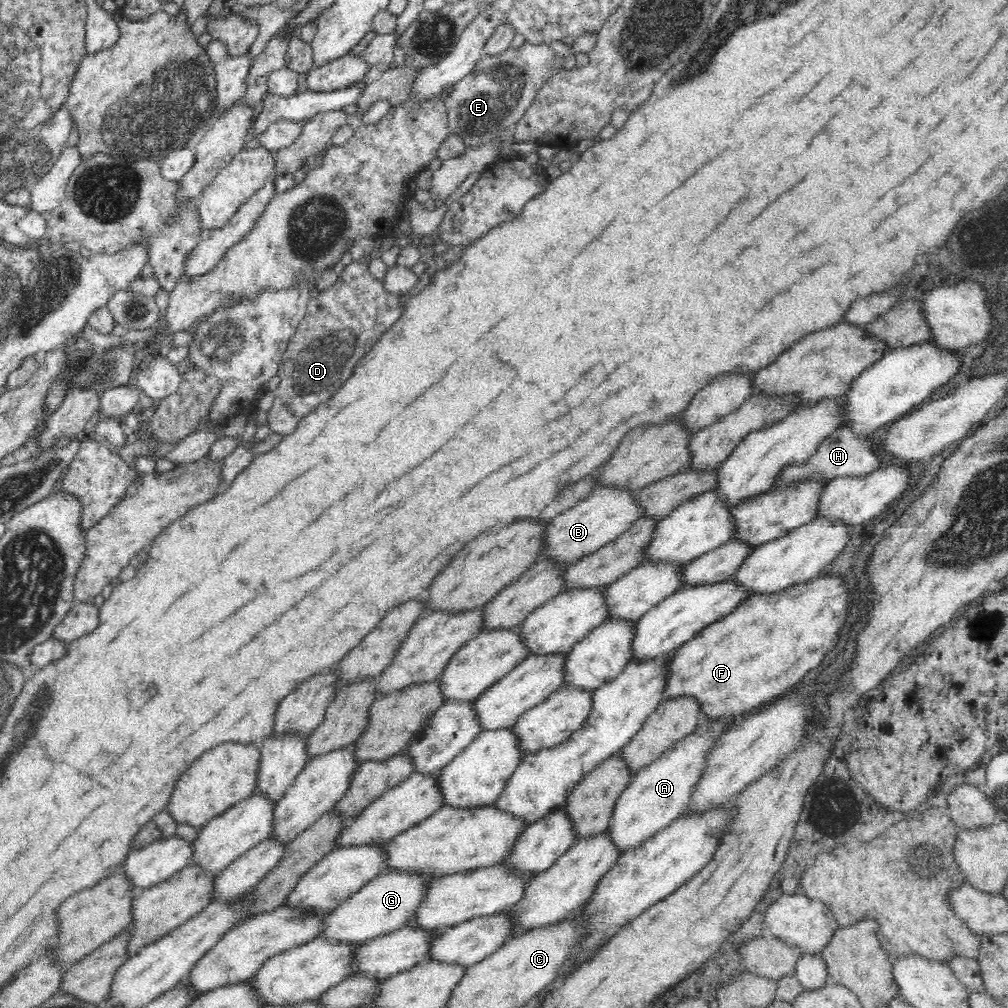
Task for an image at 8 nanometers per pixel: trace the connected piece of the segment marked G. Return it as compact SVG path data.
M386 871L376 875L336 908L326 912L319 922L320 930L316 937L332 943L353 945L401 929L406 926L407 920L422 898L428 879L417 874Z

